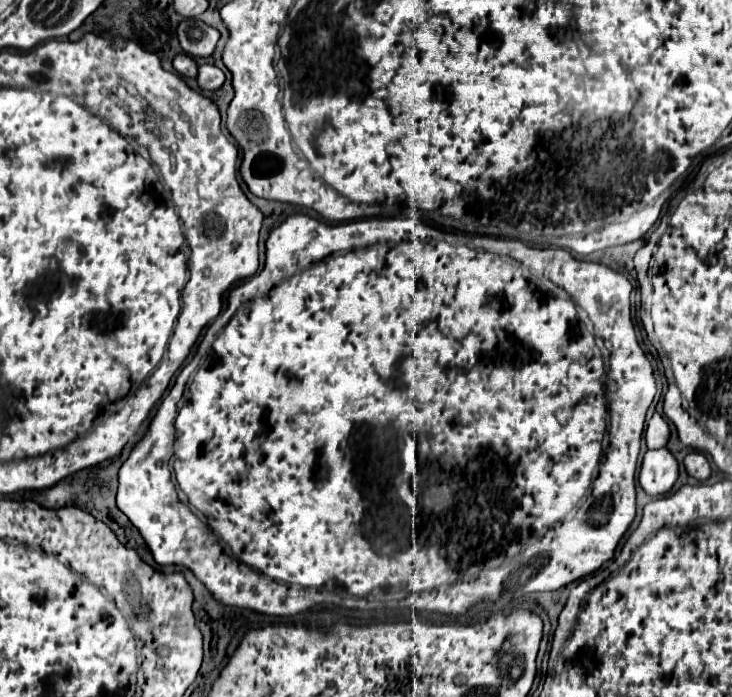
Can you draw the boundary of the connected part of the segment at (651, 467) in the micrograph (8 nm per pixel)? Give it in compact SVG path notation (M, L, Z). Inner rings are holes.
M666 447L646 451L638 481L648 495L668 493L676 483L676 479L678 479L678 463Z

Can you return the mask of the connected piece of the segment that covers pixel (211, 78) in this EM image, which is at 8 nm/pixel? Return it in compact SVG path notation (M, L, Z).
M206 63L206 65L200 67L198 85L200 85L202 89L216 91L216 89L222 87L222 83L224 83L224 73L222 73L222 69L218 69L216 65L210 65L210 63Z

